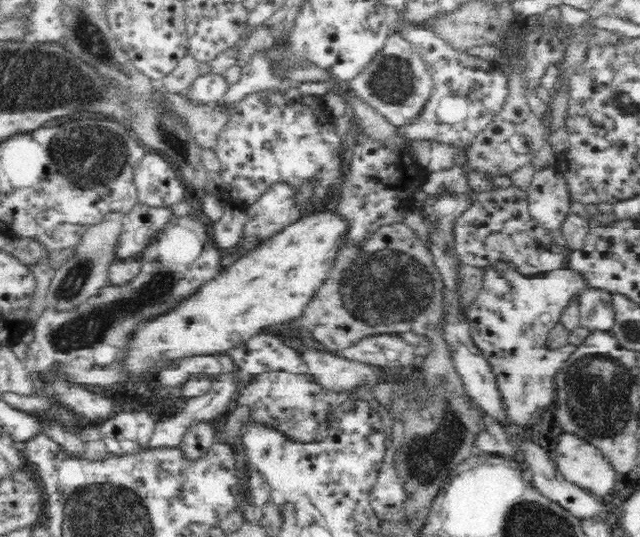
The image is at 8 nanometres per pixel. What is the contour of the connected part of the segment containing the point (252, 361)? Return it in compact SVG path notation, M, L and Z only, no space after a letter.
M269 331L253 337L246 344L226 353L232 354L236 365L240 366L240 370L247 377L272 371L312 375L300 352L284 344L280 337L272 335Z

